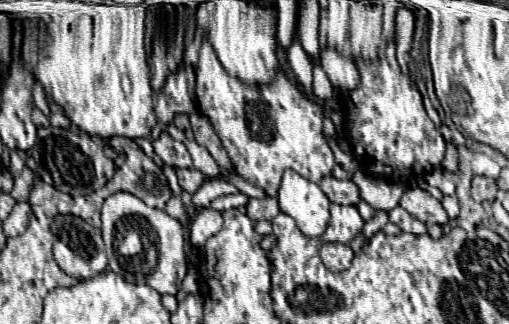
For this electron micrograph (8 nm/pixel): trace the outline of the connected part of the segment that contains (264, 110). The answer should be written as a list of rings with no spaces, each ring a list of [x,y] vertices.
[[[202,44],[195,74],[197,106],[214,126],[214,132],[222,140],[234,172],[240,178],[264,188],[268,196],[276,196],[286,168],[292,168],[300,176],[314,182],[320,182],[324,176],[332,174],[336,162],[332,148],[322,134],[322,108],[308,100],[298,84],[290,82],[282,72],[278,72],[272,84],[260,86],[260,92],[246,90],[242,98],[232,90],[230,76],[222,64],[218,64],[210,44]]]

